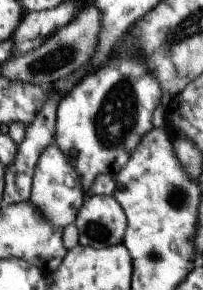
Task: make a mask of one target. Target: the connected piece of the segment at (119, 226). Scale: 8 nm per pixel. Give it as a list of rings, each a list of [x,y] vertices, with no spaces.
[[[113,196],[85,197],[74,220],[78,245],[95,249],[122,242],[126,230],[124,211]]]

